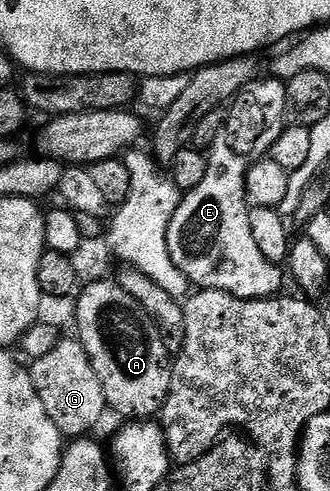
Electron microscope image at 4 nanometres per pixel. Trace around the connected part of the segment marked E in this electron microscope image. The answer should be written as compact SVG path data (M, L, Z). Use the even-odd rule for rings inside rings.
M271 77L257 78L255 83L243 87L227 108L224 128L218 134L212 149L207 152L206 178L202 180L202 185L198 185L198 189L187 192L181 198L180 205L168 226L168 252L174 265L188 278L193 288L230 293L236 299L270 299L281 294L280 286L284 283L284 277L286 279L285 272L277 264L262 257L262 252L258 250L258 245L250 233L250 204L246 193L246 177L248 170L271 152L274 141L282 137L286 126L287 87L285 80Z

